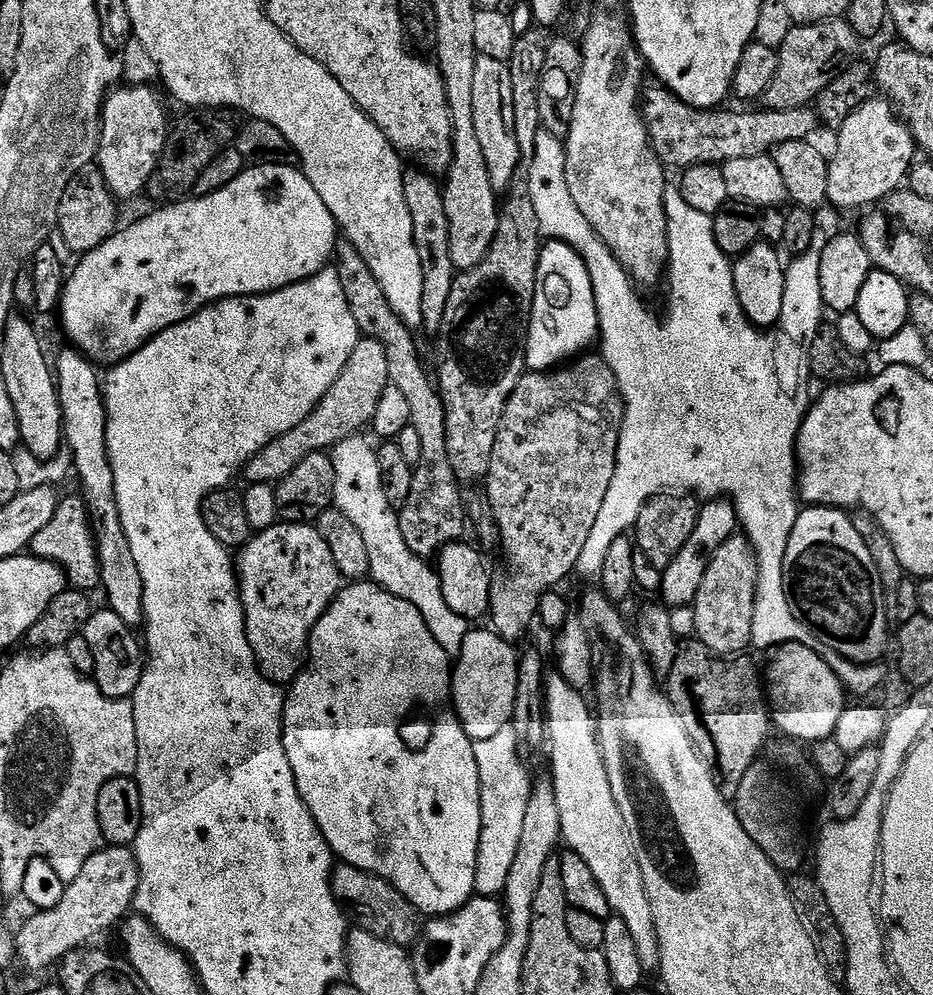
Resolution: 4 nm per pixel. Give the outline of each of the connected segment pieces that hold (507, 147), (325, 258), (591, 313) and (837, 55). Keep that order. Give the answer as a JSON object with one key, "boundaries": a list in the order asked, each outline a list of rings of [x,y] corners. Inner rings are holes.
{"boundaries":[[[[477,55],[474,66],[474,131],[486,158],[486,170],[490,170],[490,186],[498,194],[511,189],[520,165],[518,134],[514,134],[514,89],[510,82],[510,70],[505,61]]],[[[260,162],[255,166],[245,167],[244,171],[238,174],[238,178],[234,178],[234,182],[230,182],[230,186],[226,186],[214,194],[184,198],[179,202],[157,207],[160,208],[157,212],[142,217],[137,224],[132,224],[129,228],[121,227],[115,236],[102,242],[102,246],[81,255],[79,257],[80,265],[73,272],[71,269],[70,275],[67,277],[58,305],[60,320],[64,323],[64,332],[72,339],[69,340],[71,347],[83,352],[89,360],[97,365],[118,364],[127,356],[134,355],[147,340],[154,339],[162,330],[190,319],[194,313],[202,311],[209,304],[215,304],[217,300],[227,300],[229,296],[259,296],[261,292],[276,292],[278,289],[296,284],[300,280],[309,280],[323,268],[329,267],[338,243],[336,219],[330,214],[330,210],[326,210],[326,202],[322,202],[322,198],[318,198],[318,190],[314,190],[314,186],[310,186],[303,171],[299,167],[291,168],[288,164],[280,163],[284,162]]],[[[548,240],[540,249],[538,278],[528,331],[525,365],[533,372],[547,372],[587,353],[600,335],[598,306],[586,262],[561,240]]],[[[847,19],[822,20],[819,24],[796,24],[786,34],[786,42],[779,48],[780,62],[770,90],[762,98],[771,110],[794,110],[809,107],[838,74],[861,59],[862,41],[856,29],[849,26]]]]}

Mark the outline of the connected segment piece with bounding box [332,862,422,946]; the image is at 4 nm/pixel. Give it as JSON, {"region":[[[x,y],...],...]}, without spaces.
{"region":[[[340,862],[332,870],[332,893],[340,901],[345,913],[364,919],[361,920],[362,926],[370,934],[383,940],[392,940],[401,946],[415,945],[420,939],[422,914],[390,882]]]}

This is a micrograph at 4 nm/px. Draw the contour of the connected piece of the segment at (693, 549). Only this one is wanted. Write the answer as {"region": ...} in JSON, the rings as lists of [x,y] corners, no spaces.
{"region":[[[727,497],[712,498],[701,505],[698,522],[694,526],[693,534],[690,534],[689,541],[682,546],[674,562],[663,569],[660,596],[665,605],[673,608],[695,603],[703,575],[706,574],[708,560],[713,557],[714,550],[735,535],[738,529],[739,516],[736,507]]]}

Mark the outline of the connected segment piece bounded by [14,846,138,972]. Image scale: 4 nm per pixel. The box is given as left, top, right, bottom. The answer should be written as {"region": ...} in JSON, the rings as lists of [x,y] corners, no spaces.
{"region":[[[104,846],[101,847],[99,852],[94,853],[92,857],[86,862],[86,866],[82,866],[82,872],[78,874],[78,878],[74,878],[73,880],[67,881],[64,893],[62,894],[62,900],[58,902],[58,906],[54,906],[53,908],[46,908],[43,910],[33,911],[31,914],[32,917],[29,918],[28,921],[25,922],[24,925],[21,926],[20,929],[15,929],[14,939],[16,942],[16,960],[18,964],[21,964],[22,967],[25,968],[28,972],[40,972],[43,968],[48,968],[51,966],[59,965],[60,961],[63,960],[64,956],[70,952],[73,952],[76,948],[82,948],[93,943],[92,940],[95,936],[100,936],[103,934],[107,928],[112,928],[121,923],[133,911],[134,901],[136,899],[136,891],[138,890],[138,862],[136,861],[136,853],[133,851],[131,847],[128,846]]]}

